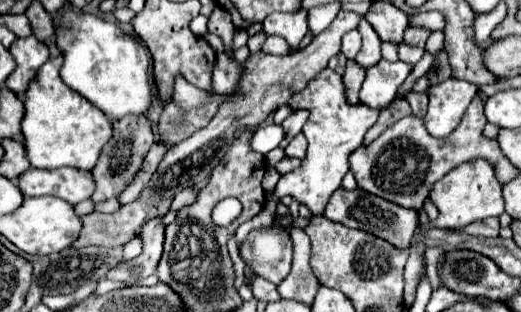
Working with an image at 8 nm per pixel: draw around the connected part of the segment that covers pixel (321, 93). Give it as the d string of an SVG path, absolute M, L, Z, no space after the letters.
M323 68L315 78L311 78L301 92L295 92L289 98L287 106L291 106L293 110L303 108L309 112L309 120L303 126L303 134L309 142L307 156L303 158L303 162L297 170L281 176L275 190L267 196L265 208L253 220L249 220L237 228L237 232L235 232L237 250L241 250L249 232L265 228L273 222L277 204L281 202L283 196L293 196L301 204L305 204L313 214L323 214L323 210L331 198L331 192L335 192L341 186L341 180L349 170L349 154L363 142L365 132L379 118L379 110L371 110L369 106L363 106L363 104L357 104L357 106L347 104L345 94L343 94L341 76L337 72L333 72L331 68Z

